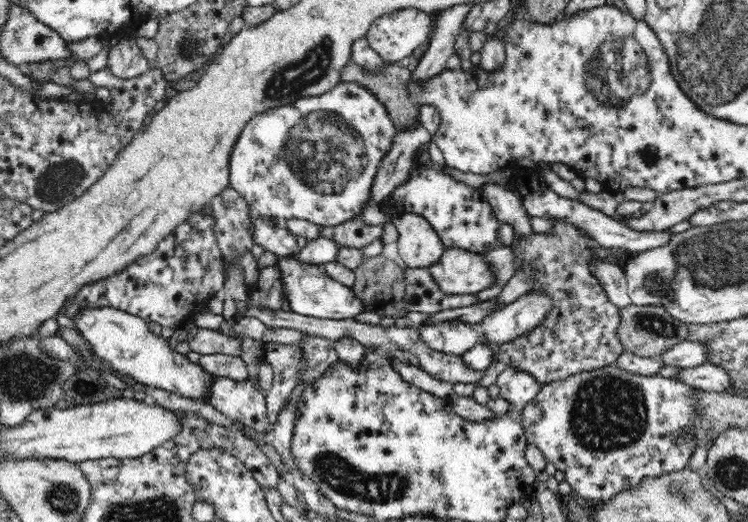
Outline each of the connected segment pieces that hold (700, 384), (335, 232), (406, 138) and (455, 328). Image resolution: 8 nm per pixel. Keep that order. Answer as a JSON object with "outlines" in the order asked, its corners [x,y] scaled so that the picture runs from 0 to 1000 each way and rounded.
{"outlines":[[[[947,693],[932,703],[912,707],[900,722],[928,745],[947,751],[969,751],[979,739],[972,713],[964,701]]],[[[480,416],[464,421],[457,429],[434,439],[436,454],[441,454],[453,473],[487,477],[508,456],[512,431],[492,431]]],[[[560,230],[547,247],[532,249],[523,285],[513,297],[503,328],[504,335],[500,339],[496,360],[496,381],[485,395],[487,400],[495,391],[513,387],[520,372],[547,339],[556,284],[564,276],[570,278],[576,264],[575,253]]],[[[596,615],[560,628],[563,649],[586,674],[616,680],[643,653],[636,625],[616,615]]]]}

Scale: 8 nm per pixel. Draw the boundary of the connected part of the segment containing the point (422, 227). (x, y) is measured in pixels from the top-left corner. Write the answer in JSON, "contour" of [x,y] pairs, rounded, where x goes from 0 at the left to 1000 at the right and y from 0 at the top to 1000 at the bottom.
{"contour":[[[543,406],[523,421],[533,444],[532,485],[543,515],[572,515],[588,500],[595,483],[594,469],[566,414]]]}

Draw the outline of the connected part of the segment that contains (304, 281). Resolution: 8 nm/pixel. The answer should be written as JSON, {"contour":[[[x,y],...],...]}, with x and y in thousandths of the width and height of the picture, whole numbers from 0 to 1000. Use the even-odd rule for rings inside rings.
{"contour":[[[393,492],[373,494],[368,510],[377,519],[377,554],[389,598],[402,605],[445,613],[473,613],[487,598],[487,584],[473,559],[465,548],[437,529],[429,510],[408,506]]]}

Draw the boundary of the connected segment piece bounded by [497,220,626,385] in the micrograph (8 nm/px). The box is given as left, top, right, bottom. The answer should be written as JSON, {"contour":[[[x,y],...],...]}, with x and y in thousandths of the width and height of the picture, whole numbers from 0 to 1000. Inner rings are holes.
{"contour":[[[738,421],[739,443],[735,448],[711,444],[706,456],[687,456],[682,471],[689,489],[690,517],[710,513],[715,552],[709,559],[721,559],[738,569],[739,590],[730,611],[709,636],[699,640],[694,651],[668,663],[666,690],[668,703],[687,703],[707,713],[723,738],[746,728],[755,728],[757,720],[786,713],[789,709],[818,701],[834,674],[825,632],[829,628],[829,592],[814,577],[802,538],[794,523],[789,523],[789,506],[795,494],[791,475],[799,475],[777,437],[770,437],[754,421]]]}

